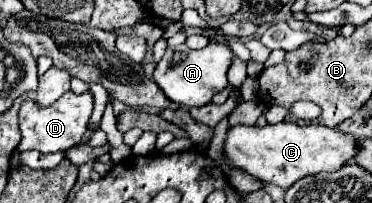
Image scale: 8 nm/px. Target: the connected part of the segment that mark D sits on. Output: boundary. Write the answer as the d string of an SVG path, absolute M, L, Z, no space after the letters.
M66 92L58 102L54 102L48 108L38 106L32 100L24 102L20 108L22 140L16 150L18 152L38 150L42 154L50 154L50 152L60 152L60 150L68 150L68 148L76 146L88 128L88 118L92 114L92 106L94 106L94 98L90 92L80 94L80 96L74 92Z

